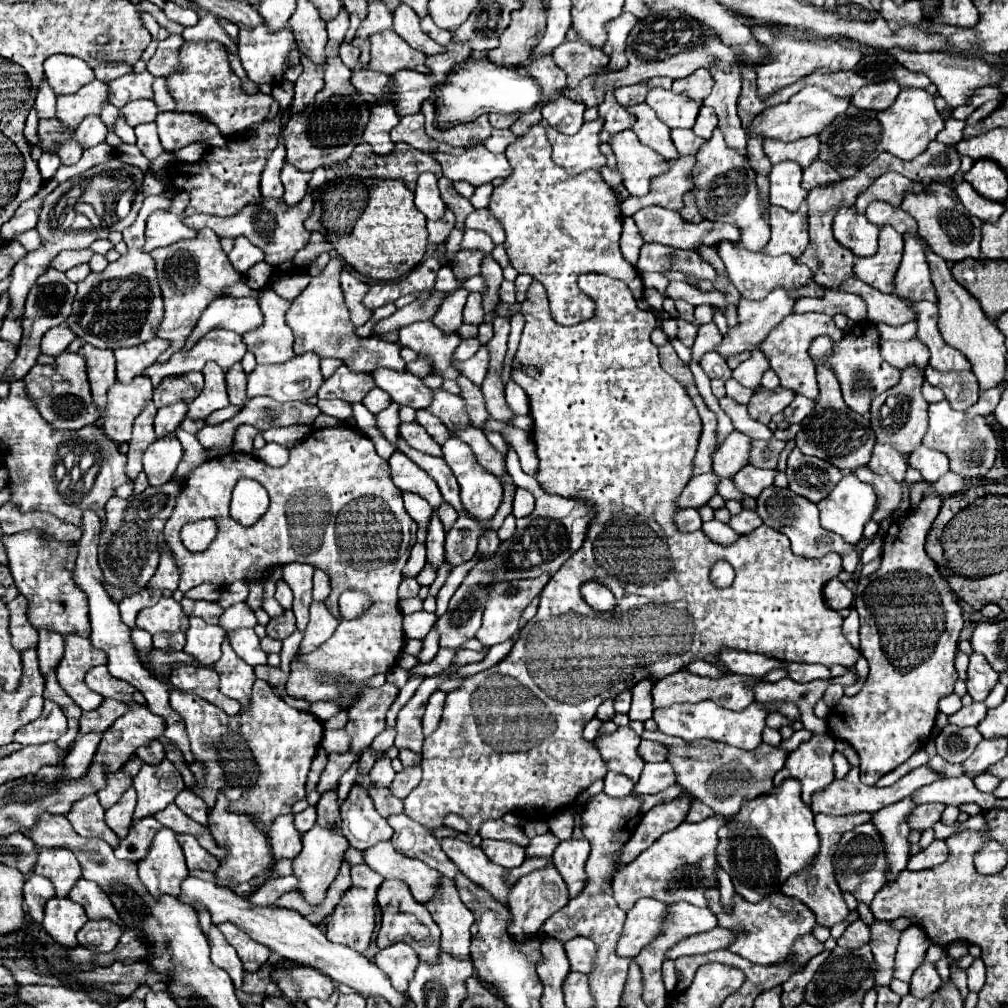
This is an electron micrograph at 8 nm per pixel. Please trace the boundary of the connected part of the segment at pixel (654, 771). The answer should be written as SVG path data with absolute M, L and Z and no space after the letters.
M669 762L645 764L641 778L637 780L633 792L643 794L643 796L645 794L657 794L671 784L675 784L675 774L673 774L673 766Z

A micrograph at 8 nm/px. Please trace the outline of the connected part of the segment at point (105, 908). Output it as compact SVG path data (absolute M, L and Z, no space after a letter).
M81 878L81 880L73 886L69 898L85 908L85 914L89 916L89 920L109 918L109 920L113 920L115 924L119 924L119 926L123 928L121 918L117 916L117 910L113 908L109 896L107 896L97 884Z

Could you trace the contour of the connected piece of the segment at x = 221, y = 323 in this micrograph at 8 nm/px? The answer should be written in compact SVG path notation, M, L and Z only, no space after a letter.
M229 296L215 298L209 308L201 314L189 342L185 344L185 352L193 348L193 344L213 328L227 328L239 334L251 332L253 328L261 326L261 308L257 308L257 300L243 298L243 300L229 300Z

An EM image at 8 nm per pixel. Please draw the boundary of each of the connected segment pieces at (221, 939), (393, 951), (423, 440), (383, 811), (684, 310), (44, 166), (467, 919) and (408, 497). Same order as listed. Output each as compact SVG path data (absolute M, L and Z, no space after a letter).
M197 908L197 914L199 914L199 924L201 924L201 928L203 928L203 932L205 932L207 940L209 940L209 946L211 946L211 960L213 960L215 966L223 968L231 976L231 980L233 980L233 984L237 988L239 1000L241 1002L263 1002L263 996L247 996L241 990L243 974L245 974L243 964L241 964L237 952L233 950L233 946L229 946L225 936L221 936L217 926L211 922L209 912L205 912L205 908Z
M397 942L389 948L383 948L375 954L373 962L389 976L393 988L397 988L397 992L405 992L409 982L413 980L413 972L419 964L417 954L413 952L411 946Z
M403 422L399 426L399 432L409 442L409 446L413 446L415 450L421 450L421 452L425 452L429 456L443 456L441 446L417 422L409 422L409 424Z
M361 776L361 778L363 778L363 786L367 786L367 790L369 790L371 800L375 802L377 812L383 818L389 818L391 814L401 814L403 812L403 802L399 798L395 798L389 788L375 788L375 786L369 784L369 776Z
M677 300L675 306L677 306L677 312L679 312L679 316L681 316L683 320L697 324L697 320L693 318L693 306L691 306L689 302L685 302L685 300Z
M53 148L51 150L43 150L43 154L41 154L41 158L39 158L39 170L41 170L41 176L43 176L43 180L49 180L49 178L53 178L53 174L57 172L57 168L59 168L59 160L57 160L57 152L53 152Z
M441 878L439 888L441 898L433 900L427 910L431 912L435 924L441 928L441 950L455 956L455 958L471 958L469 944L471 944L471 924L473 914L461 902L453 880Z
M405 492L403 500L405 500L405 510L409 512L409 516L417 522L418 527L427 530L429 516L433 514L433 508L429 506L429 502L425 498L421 498L419 494L411 494L411 492Z

